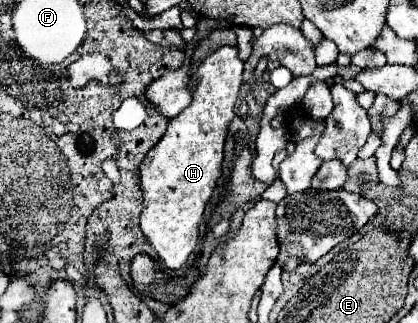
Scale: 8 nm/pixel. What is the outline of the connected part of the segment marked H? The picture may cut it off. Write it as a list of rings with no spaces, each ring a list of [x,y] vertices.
[[[221,46],[211,56],[207,56],[199,68],[193,72],[189,88],[193,102],[181,114],[169,120],[169,126],[161,140],[147,152],[145,160],[139,168],[139,188],[143,192],[143,212],[141,212],[141,232],[155,248],[161,262],[177,270],[185,264],[189,254],[195,250],[199,240],[199,222],[203,210],[215,190],[217,178],[221,176],[221,162],[223,162],[223,144],[227,138],[227,126],[233,120],[236,100],[240,93],[243,75],[243,60],[239,58],[237,46]]]

